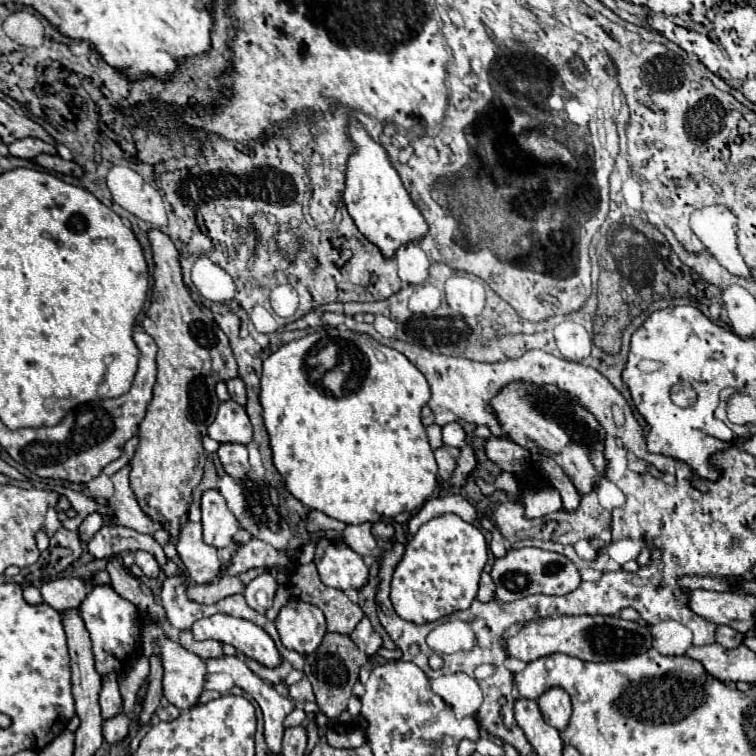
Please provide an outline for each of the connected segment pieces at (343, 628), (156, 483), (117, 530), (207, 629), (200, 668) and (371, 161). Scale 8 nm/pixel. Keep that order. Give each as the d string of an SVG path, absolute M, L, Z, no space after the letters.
M299 563L289 573L289 591L295 599L319 607L327 617L327 631L349 635L363 619L359 605L351 603L343 591L335 591L321 583L315 563Z
M151 229L149 241L155 257L155 285L151 307L141 326L159 347L157 381L153 387L153 399L137 431L139 443L131 461L131 487L143 511L167 527L175 541L181 517L189 509L191 493L203 477L203 435L207 435L207 427L213 423L219 409L215 385L219 381L235 379L237 363L229 347L229 339L213 321L213 315L191 299L191 293L183 283L179 251L169 235L159 229Z
M103 525L95 533L95 537L89 541L89 553L97 559L107 559L111 555L119 555L123 551L137 551L137 549L149 551L159 561L159 565L167 577L179 573L179 567L165 557L163 547L151 535L137 533L135 529L121 527L121 525L117 525L117 527Z
M215 613L211 617L203 617L191 627L193 637L197 641L215 639L219 643L233 645L239 653L263 663L265 667L279 665L279 651L273 639L255 623L247 619L239 619L225 613Z
M151 619L143 621L141 655L145 655L145 657L157 655L161 659L161 663L163 663L163 697L171 705L175 705L177 709L191 709L199 701L199 695L205 689L205 677L207 677L205 661L199 655L195 655L195 653L187 651L185 647L181 647L179 643L171 641L163 633L163 627L161 627L159 621L151 621Z
M355 117L347 119L347 135L355 147L355 151L347 159L347 181L343 193L347 211L359 231L371 243L375 243L385 257L391 257L401 245L421 239L427 233L427 223L411 201L409 193L405 191L401 177L395 171L385 147L373 141Z

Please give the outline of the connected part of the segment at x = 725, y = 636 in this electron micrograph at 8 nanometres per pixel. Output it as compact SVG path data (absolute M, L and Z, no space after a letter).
M721 625L719 631L717 631L717 643L721 643L725 649L739 647L743 643L743 639L745 639L743 633L739 633L739 631L735 631L735 629L727 627L727 625Z

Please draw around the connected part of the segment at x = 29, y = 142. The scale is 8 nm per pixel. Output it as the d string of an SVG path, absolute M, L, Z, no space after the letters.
M27 137L27 139L17 139L9 145L9 151L13 157L21 157L21 159L35 159L37 155L41 153L47 153L47 155L55 155L55 147L41 141L41 139L33 139L33 137Z

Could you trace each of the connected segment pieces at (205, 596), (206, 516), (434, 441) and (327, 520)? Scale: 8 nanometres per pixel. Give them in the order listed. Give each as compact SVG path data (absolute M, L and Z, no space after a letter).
M225 575L223 579L219 579L219 583L209 583L209 585L191 585L187 589L187 597L195 603L201 605L213 605L229 595L243 593L243 585L237 581L239 577L229 577Z
M209 489L201 497L203 511L203 541L215 549L225 549L233 545L233 537L239 531L239 521L229 511L225 499L217 489Z
M429 425L429 427L427 427L427 437L429 437L431 449L443 447L443 441L441 441L441 427L439 427L439 425Z
M309 511L307 515L307 529L309 531L319 531L319 529L335 529L335 531L343 531L347 525L337 521L337 519L331 519L329 515L321 513L321 511Z

